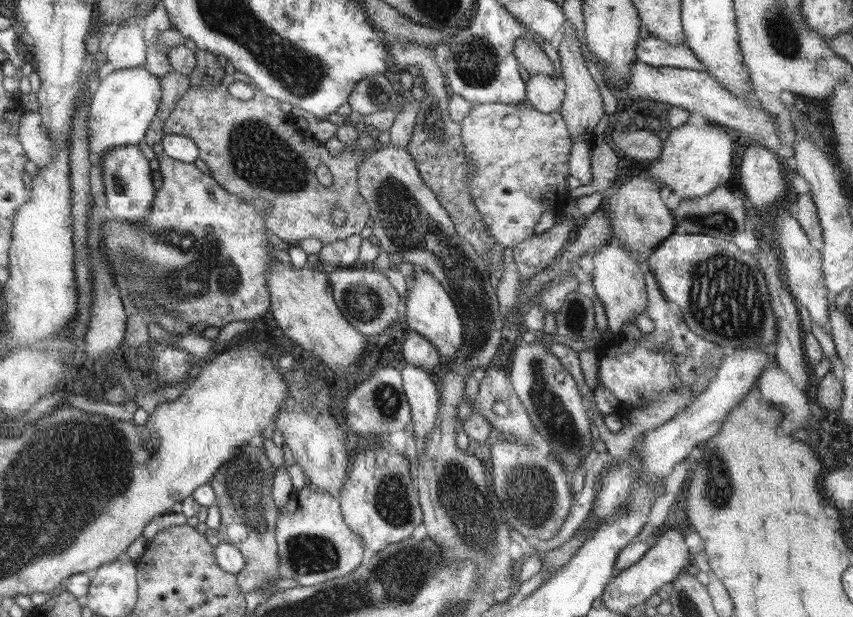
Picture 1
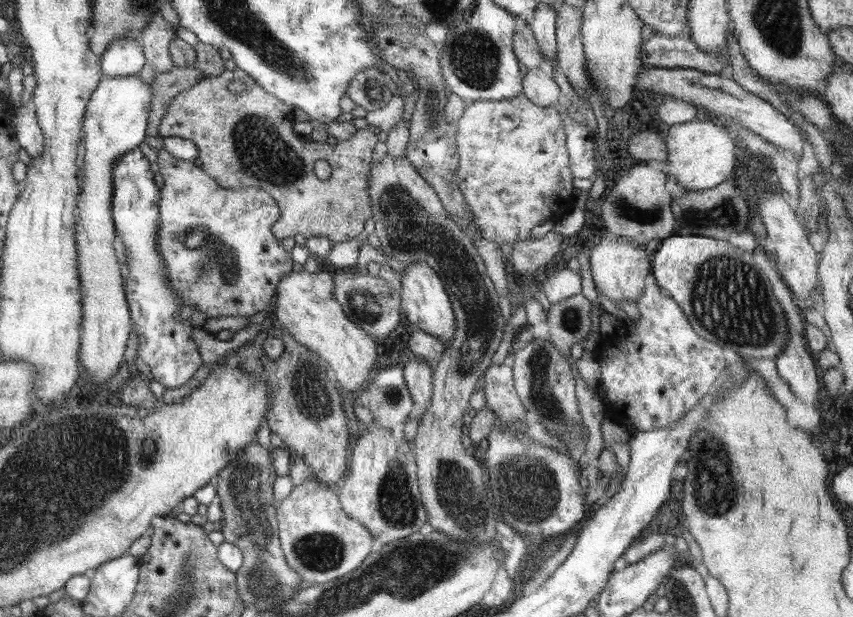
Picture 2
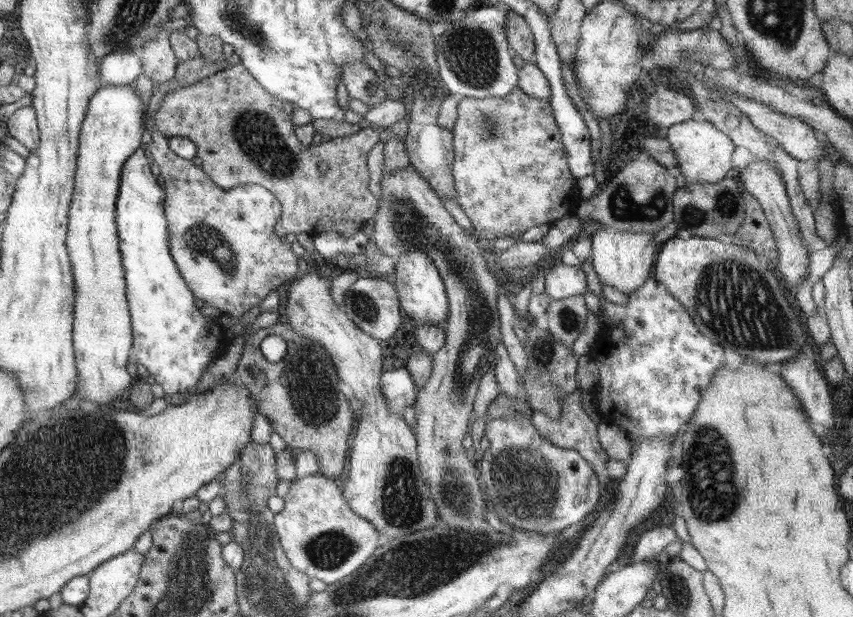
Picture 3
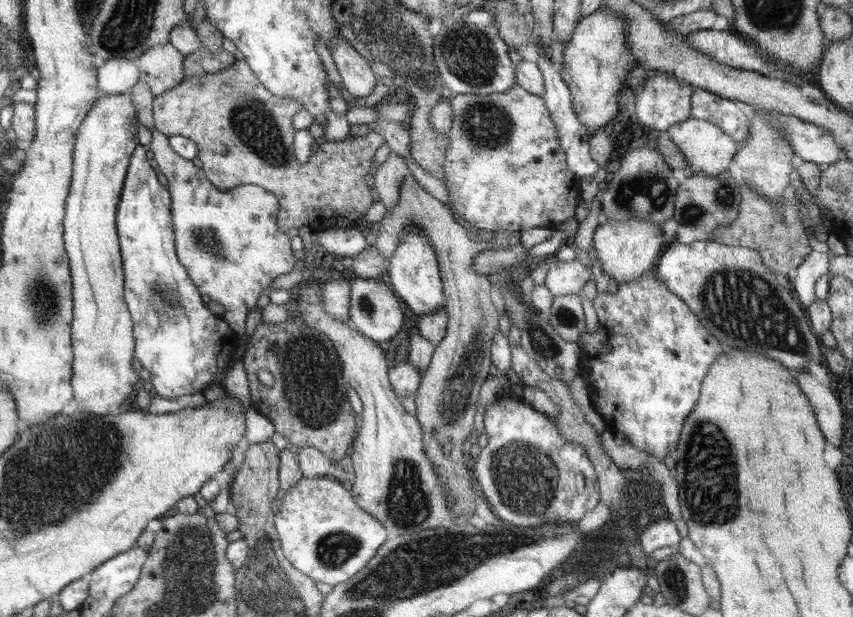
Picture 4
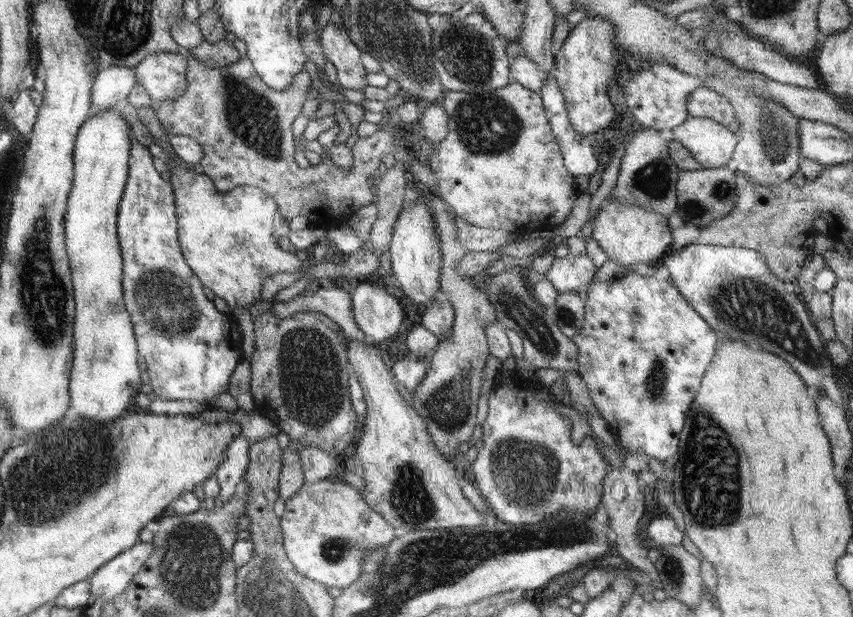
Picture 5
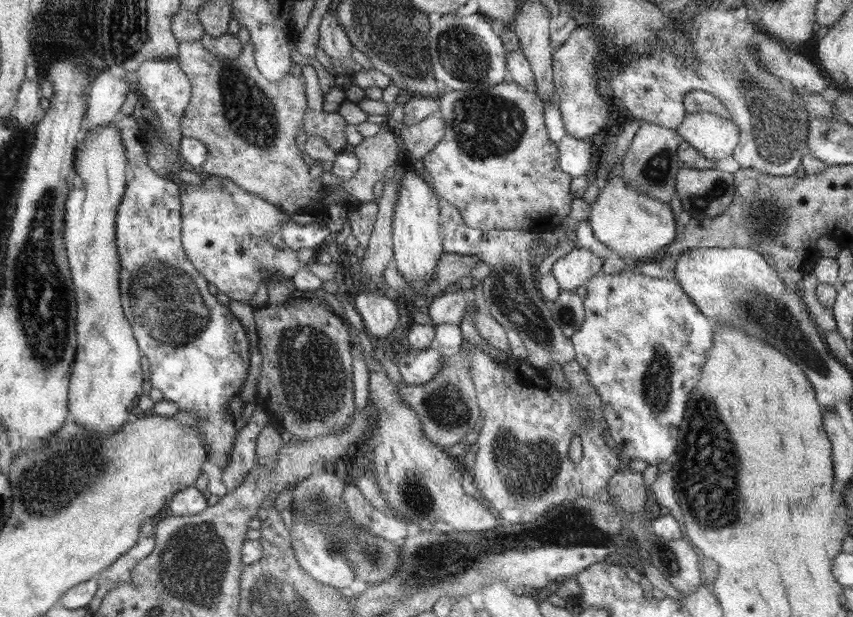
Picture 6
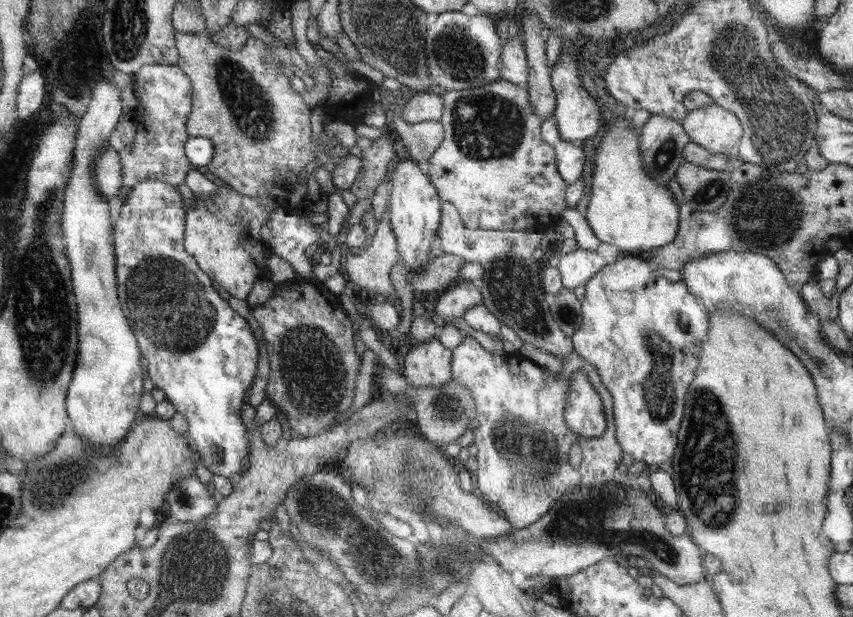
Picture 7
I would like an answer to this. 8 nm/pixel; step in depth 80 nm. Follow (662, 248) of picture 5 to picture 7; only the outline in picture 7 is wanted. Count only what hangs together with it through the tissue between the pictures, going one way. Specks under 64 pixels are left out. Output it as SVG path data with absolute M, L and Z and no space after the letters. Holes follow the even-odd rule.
M621 113L610 131L600 138L594 158L594 174L586 215L596 238L614 244L622 255L646 257L648 252L670 244L678 234L679 206L667 186L660 186L645 173L638 140L640 128L632 129L629 119Z

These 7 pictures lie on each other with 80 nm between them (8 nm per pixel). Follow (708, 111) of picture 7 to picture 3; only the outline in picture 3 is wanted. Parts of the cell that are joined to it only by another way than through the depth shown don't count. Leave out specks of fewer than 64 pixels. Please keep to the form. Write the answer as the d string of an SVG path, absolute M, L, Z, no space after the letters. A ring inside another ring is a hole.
M696 118L681 122L680 124L673 124L663 131L663 134L670 147L674 149L675 164L686 182L720 182L727 175L732 175L734 168L732 167L732 152L735 151L735 145L732 140L718 130L708 121L698 121Z

